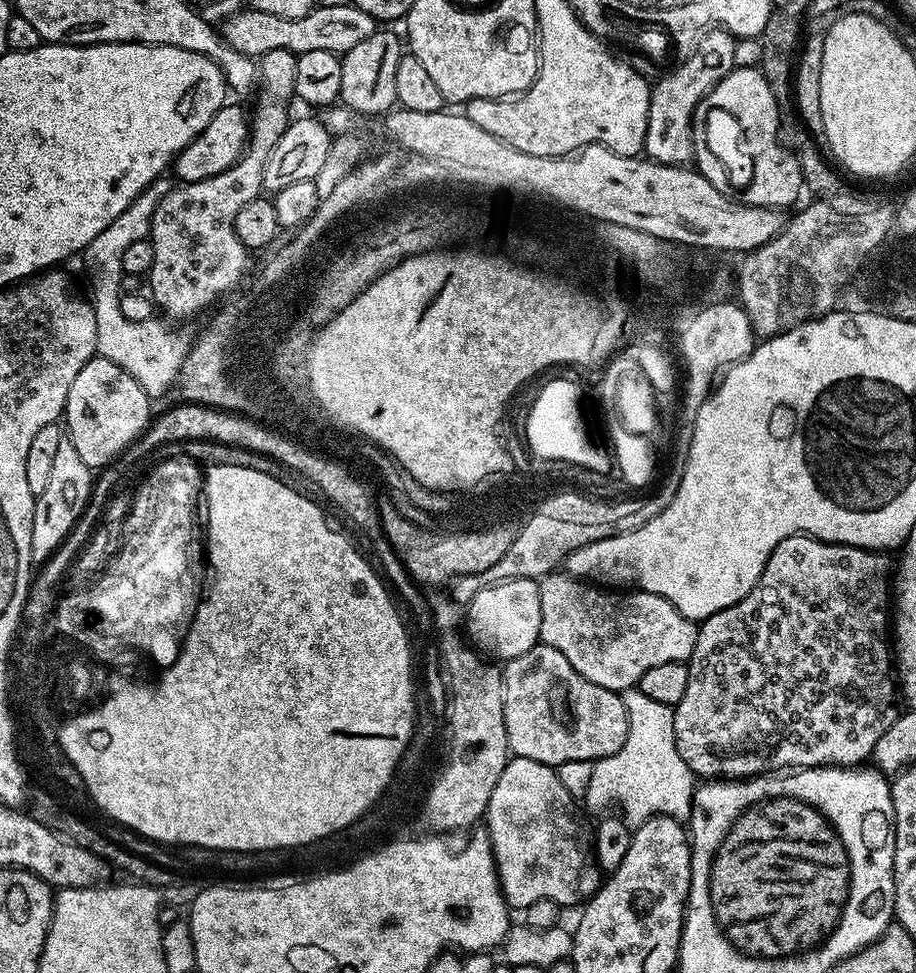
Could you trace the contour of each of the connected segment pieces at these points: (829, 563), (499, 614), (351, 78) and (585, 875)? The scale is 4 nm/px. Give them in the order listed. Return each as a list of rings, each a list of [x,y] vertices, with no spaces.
[[[803,534],[791,536],[782,542],[778,542],[778,546],[774,546],[774,550],[770,554],[770,558],[766,562],[766,566],[762,570],[758,582],[752,587],[750,594],[746,594],[746,598],[734,602],[734,606],[730,606],[726,610],[718,610],[718,614],[706,618],[699,625],[696,633],[696,645],[692,651],[691,658],[686,662],[688,665],[686,694],[682,694],[682,702],[678,702],[674,706],[674,738],[678,742],[678,754],[682,754],[682,762],[686,762],[686,766],[690,766],[693,776],[697,778],[747,780],[753,776],[776,774],[781,770],[826,768],[829,766],[839,766],[842,768],[860,766],[871,757],[874,746],[878,742],[878,738],[882,738],[882,734],[886,734],[886,730],[890,730],[890,726],[896,721],[898,715],[898,707],[896,708],[896,700],[898,704],[898,684],[894,679],[894,656],[890,651],[889,641],[888,644],[884,641],[887,636],[888,639],[890,636],[890,568],[888,572],[888,560],[884,556],[887,555],[885,555],[883,551],[873,550],[871,548],[855,548],[854,546],[846,546],[845,544],[831,544],[825,540],[818,540],[815,536],[806,536]]]
[[[503,580],[474,594],[474,598],[466,605],[467,635],[471,643],[481,653],[500,662],[518,658],[518,654],[526,654],[526,650],[533,648],[540,640],[539,588],[539,583],[534,580]]]
[[[377,30],[370,34],[354,50],[342,56],[342,90],[339,103],[353,114],[383,117],[397,107],[396,86],[398,83],[398,62],[402,55],[402,40],[392,32]]]
[[[512,756],[490,794],[486,831],[492,839],[500,888],[512,910],[529,908],[538,902],[538,898],[550,898],[561,906],[579,905],[585,898],[591,898],[602,883],[601,869],[594,863],[594,844],[590,832],[584,829],[583,822],[576,817],[576,804],[556,772],[559,771],[553,765],[534,762],[534,758]]]

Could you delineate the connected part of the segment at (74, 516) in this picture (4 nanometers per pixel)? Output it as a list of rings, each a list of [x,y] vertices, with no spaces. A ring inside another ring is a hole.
[[[62,438],[58,442],[58,451],[54,457],[46,490],[42,490],[42,494],[36,497],[36,509],[30,526],[30,558],[33,565],[43,566],[47,563],[59,550],[60,544],[71,534],[91,498],[93,483],[93,469],[89,468],[86,462],[82,462],[78,450],[74,450],[74,442]]]

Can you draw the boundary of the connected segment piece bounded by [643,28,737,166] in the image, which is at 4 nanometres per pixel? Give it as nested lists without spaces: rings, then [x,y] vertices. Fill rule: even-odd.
[[[722,28],[705,31],[692,45],[690,58],[677,68],[665,71],[660,81],[651,85],[650,110],[646,118],[646,138],[643,155],[649,160],[662,164],[688,166],[693,163],[692,155],[692,115],[710,90],[726,78],[736,67],[734,46],[737,37]]]

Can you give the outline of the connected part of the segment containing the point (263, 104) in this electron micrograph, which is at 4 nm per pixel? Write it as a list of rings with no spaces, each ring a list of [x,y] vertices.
[[[270,50],[270,54],[259,57],[256,109],[251,109],[250,112],[248,147],[245,148],[240,160],[234,166],[230,166],[230,170],[222,170],[222,174],[214,174],[214,178],[172,187],[170,192],[158,202],[153,214],[150,235],[154,246],[154,266],[148,272],[146,284],[148,288],[152,287],[150,295],[155,307],[159,311],[161,308],[165,312],[163,313],[165,317],[173,316],[176,320],[184,320],[187,316],[196,316],[199,312],[206,311],[211,304],[219,305],[228,296],[227,292],[234,291],[243,282],[244,271],[249,271],[250,252],[244,247],[234,230],[234,218],[237,217],[238,210],[246,206],[246,202],[250,202],[264,192],[266,160],[270,158],[274,146],[278,146],[278,138],[282,138],[290,123],[288,99],[293,99],[296,91],[294,86],[298,71],[296,57],[297,53],[290,50]]]

